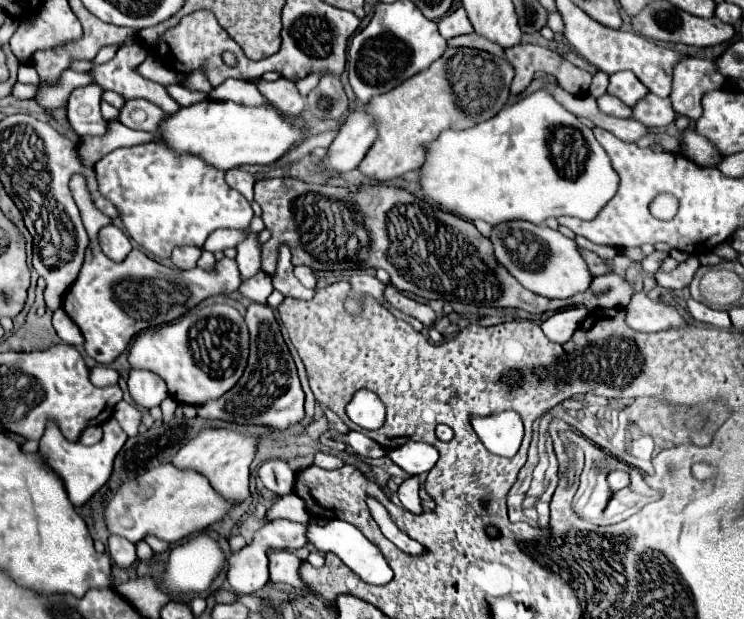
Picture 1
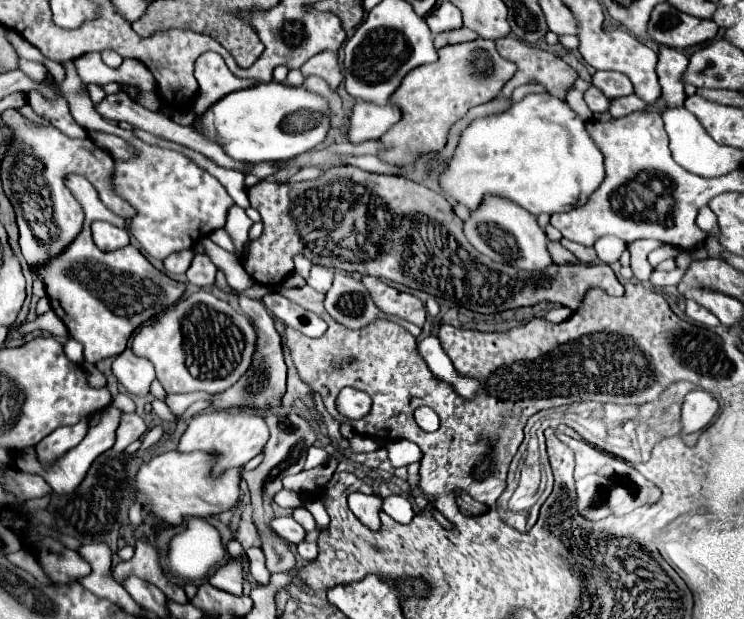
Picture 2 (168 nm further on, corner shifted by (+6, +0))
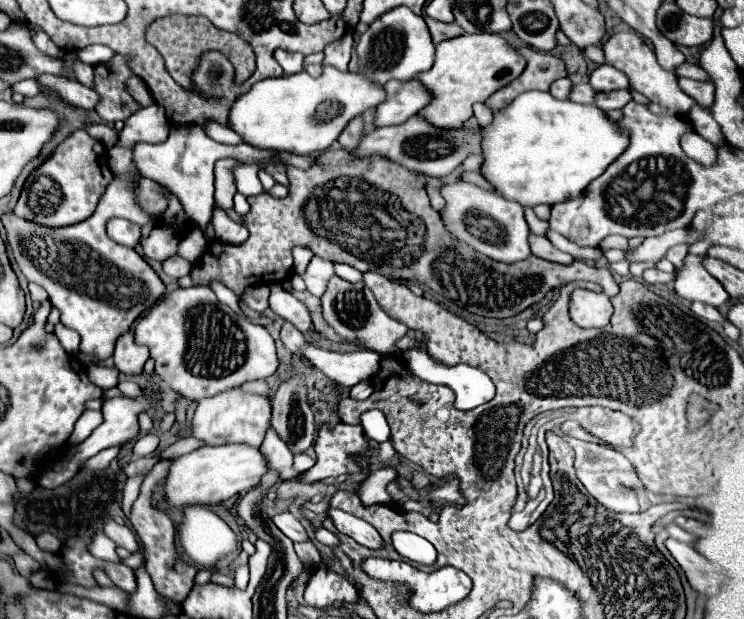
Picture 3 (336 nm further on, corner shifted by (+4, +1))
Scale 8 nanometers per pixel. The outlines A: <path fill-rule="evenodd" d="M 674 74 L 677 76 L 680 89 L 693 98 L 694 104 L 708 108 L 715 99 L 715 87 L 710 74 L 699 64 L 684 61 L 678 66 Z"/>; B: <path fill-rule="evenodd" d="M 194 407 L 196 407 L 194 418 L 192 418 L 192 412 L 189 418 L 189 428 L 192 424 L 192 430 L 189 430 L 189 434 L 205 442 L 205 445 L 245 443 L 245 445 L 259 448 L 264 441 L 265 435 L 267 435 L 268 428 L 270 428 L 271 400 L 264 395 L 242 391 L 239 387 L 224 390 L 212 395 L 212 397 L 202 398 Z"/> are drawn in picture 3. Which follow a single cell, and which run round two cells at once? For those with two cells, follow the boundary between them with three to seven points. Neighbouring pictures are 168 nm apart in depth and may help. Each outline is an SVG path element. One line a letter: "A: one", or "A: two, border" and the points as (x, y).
A: two, border (677, 77), (685, 76), (711, 82)
B: one

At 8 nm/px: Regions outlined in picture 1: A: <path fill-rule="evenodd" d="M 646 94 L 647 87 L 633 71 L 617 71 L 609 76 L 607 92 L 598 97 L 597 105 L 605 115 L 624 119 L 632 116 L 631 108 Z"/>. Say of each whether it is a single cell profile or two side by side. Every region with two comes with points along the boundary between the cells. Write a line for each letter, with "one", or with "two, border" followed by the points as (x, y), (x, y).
A: two, border (607, 93), (616, 96), (630, 108)

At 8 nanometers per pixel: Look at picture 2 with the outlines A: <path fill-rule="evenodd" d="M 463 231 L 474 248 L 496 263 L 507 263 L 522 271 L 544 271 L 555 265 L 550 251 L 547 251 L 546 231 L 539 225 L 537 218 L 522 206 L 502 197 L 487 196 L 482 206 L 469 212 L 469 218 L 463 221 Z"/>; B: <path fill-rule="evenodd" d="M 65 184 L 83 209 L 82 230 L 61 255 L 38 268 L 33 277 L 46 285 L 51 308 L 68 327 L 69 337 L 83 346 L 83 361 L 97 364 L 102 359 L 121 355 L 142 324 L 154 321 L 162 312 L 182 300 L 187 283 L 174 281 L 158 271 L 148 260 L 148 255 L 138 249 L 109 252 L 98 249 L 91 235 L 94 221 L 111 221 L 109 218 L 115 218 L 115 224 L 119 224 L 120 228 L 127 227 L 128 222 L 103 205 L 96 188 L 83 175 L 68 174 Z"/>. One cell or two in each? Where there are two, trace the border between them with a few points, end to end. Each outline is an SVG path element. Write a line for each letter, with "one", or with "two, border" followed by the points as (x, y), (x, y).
A: one
B: one

